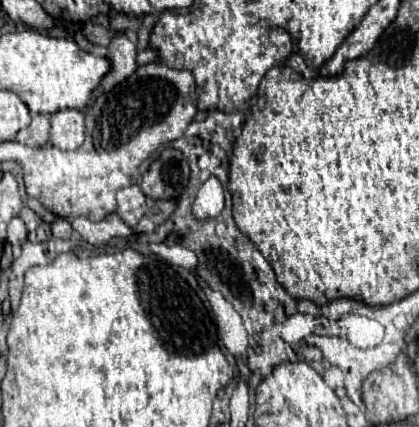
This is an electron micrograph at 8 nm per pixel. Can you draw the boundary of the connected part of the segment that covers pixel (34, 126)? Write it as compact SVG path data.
M33 114L31 124L17 134L17 142L27 146L45 146L49 142L51 120L47 114Z

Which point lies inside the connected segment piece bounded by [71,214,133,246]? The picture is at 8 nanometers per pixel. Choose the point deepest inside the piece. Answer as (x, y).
(100, 232)

